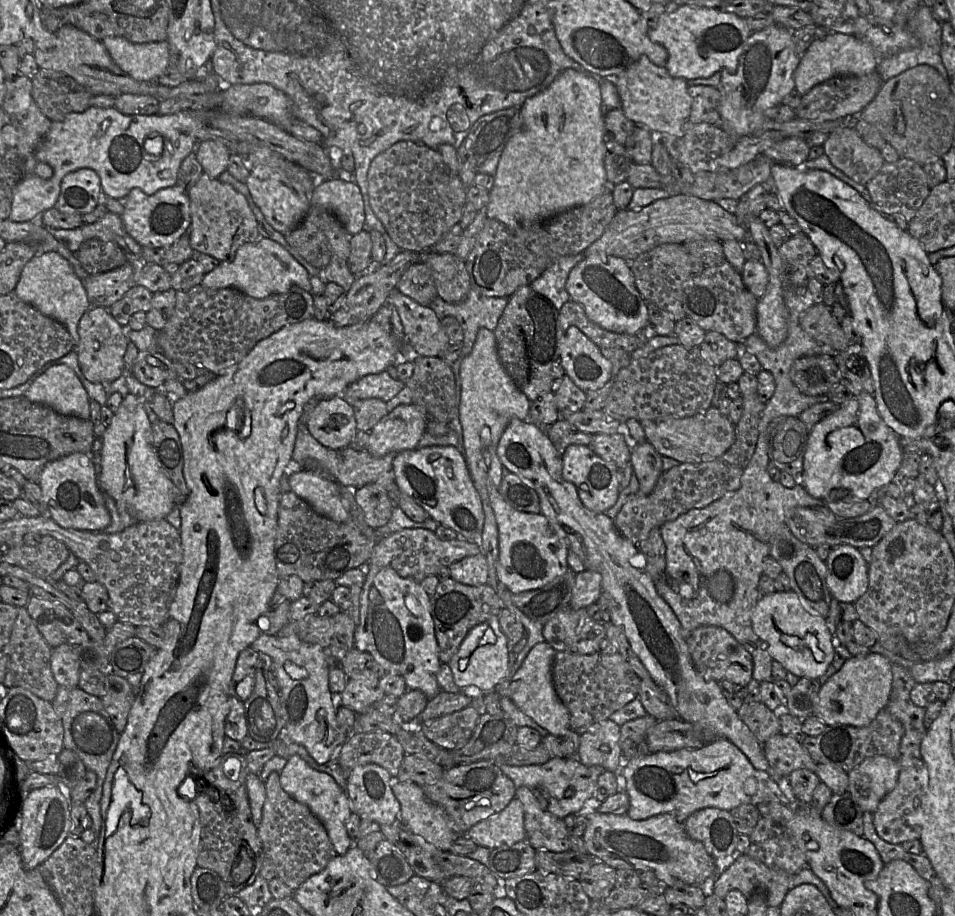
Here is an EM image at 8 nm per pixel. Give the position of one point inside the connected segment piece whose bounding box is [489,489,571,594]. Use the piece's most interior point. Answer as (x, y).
(531, 554)

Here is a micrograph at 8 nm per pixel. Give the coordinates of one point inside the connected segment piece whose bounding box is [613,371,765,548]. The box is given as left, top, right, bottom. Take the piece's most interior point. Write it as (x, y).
(687, 486)

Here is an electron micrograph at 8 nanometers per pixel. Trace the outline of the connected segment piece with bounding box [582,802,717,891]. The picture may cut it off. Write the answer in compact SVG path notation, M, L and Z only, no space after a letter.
M592 802L587 808L588 823L582 836L586 850L597 861L617 869L633 869L638 872L650 871L661 881L663 886L675 884L689 884L712 891L716 880L716 860L706 851L704 845L689 837L684 824L678 822L670 814L659 814L643 820L635 820L627 814L600 813L594 810L597 802Z

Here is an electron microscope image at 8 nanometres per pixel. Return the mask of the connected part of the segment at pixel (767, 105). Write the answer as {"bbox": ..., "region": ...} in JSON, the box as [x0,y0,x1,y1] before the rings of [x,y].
{"bbox":[717,23,801,137],"region":[[[775,23],[763,30],[752,32],[739,57],[737,71],[732,73],[721,69],[721,81],[717,88],[721,94],[719,126],[733,137],[751,136],[759,132],[762,124],[768,119],[766,111],[782,104],[785,96],[795,89],[794,72],[801,56],[792,37],[792,31]]]}

